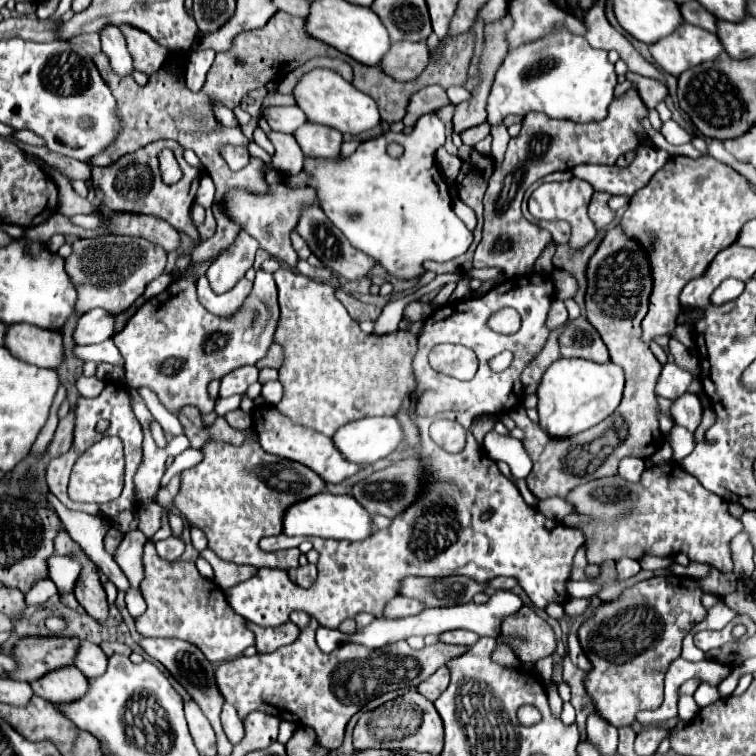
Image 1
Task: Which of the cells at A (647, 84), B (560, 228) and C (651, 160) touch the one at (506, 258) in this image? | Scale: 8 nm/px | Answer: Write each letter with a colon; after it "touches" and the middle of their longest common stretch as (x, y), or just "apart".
A: touches (639, 96)
B: touches (543, 228)
C: touches (592, 164)

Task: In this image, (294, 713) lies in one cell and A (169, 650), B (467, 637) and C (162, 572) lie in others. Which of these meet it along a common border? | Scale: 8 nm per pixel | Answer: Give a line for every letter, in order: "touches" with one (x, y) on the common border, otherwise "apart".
A: touches (216, 684)
B: touches (453, 643)
C: touches (229, 659)

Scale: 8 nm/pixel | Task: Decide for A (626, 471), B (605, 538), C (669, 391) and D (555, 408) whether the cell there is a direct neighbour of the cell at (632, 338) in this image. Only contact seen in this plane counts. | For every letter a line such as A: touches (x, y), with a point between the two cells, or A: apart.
A: touches (629, 455)
B: touches (589, 481)
C: touches (656, 381)
D: touches (597, 423)

